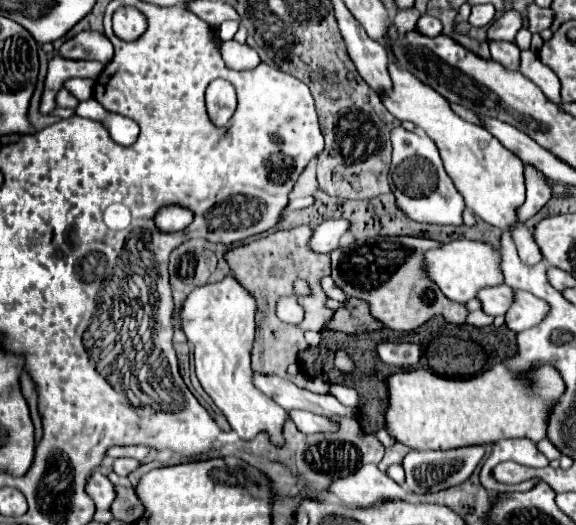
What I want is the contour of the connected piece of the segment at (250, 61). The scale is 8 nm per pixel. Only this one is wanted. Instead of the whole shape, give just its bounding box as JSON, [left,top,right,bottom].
[212,30,260,70]

